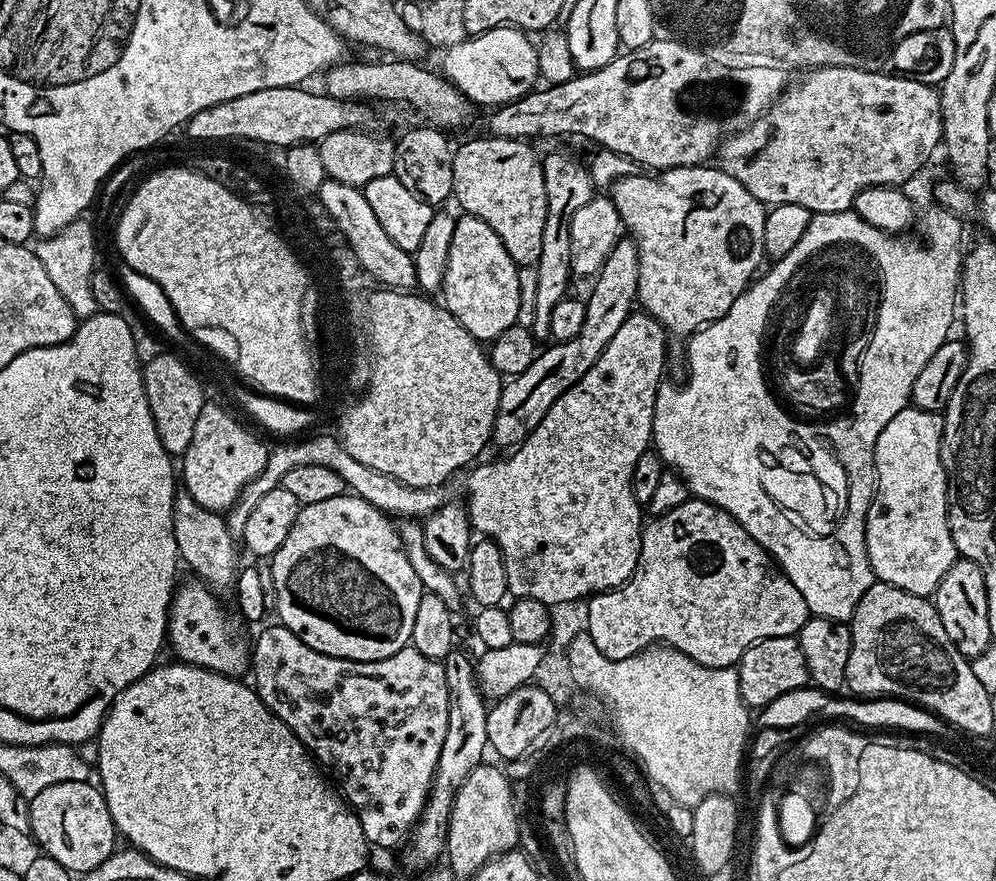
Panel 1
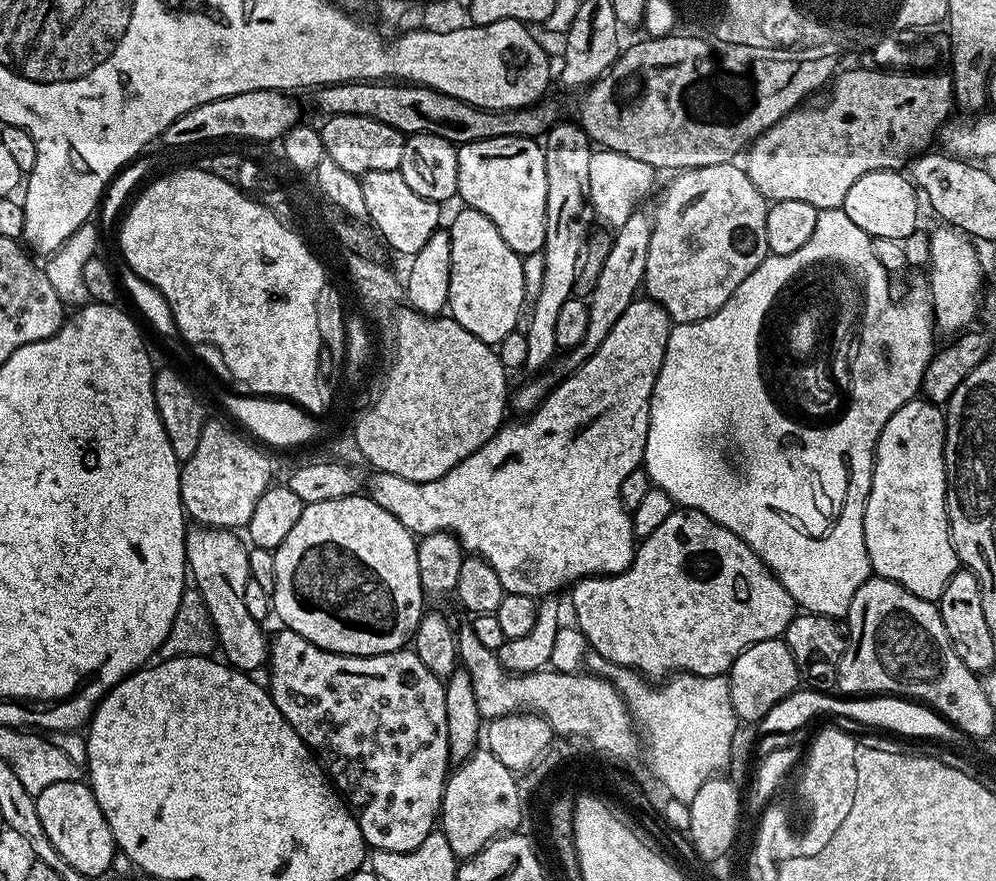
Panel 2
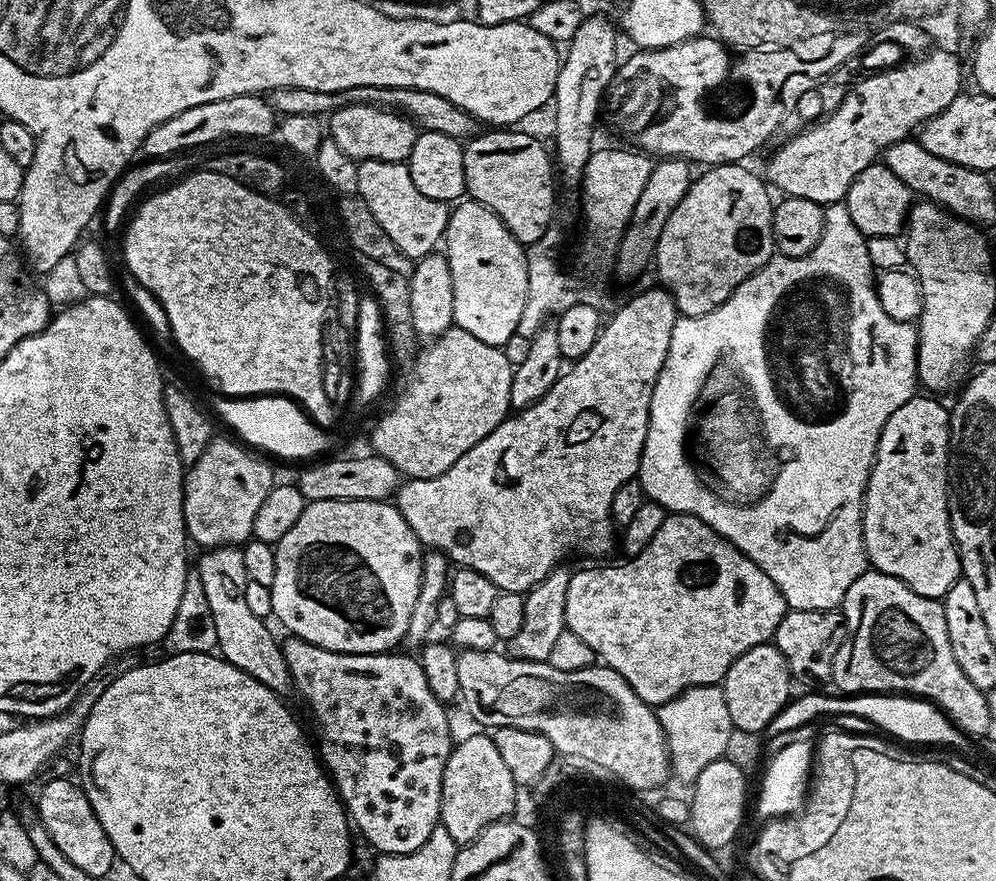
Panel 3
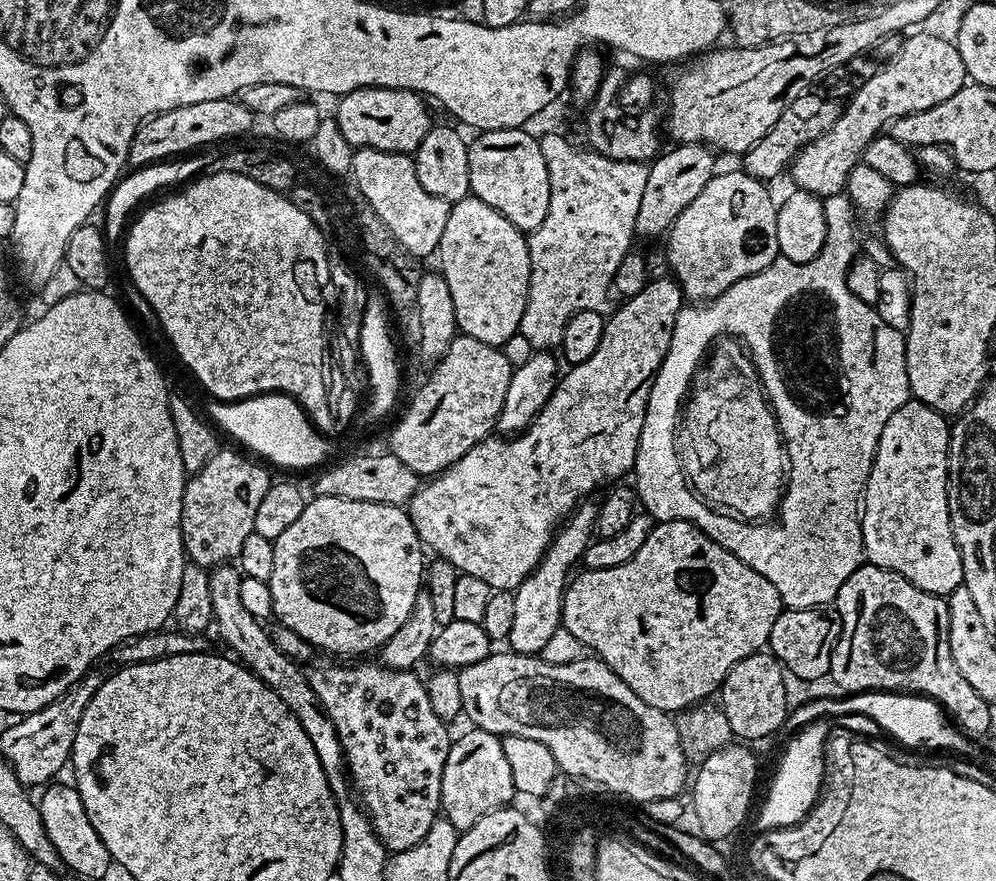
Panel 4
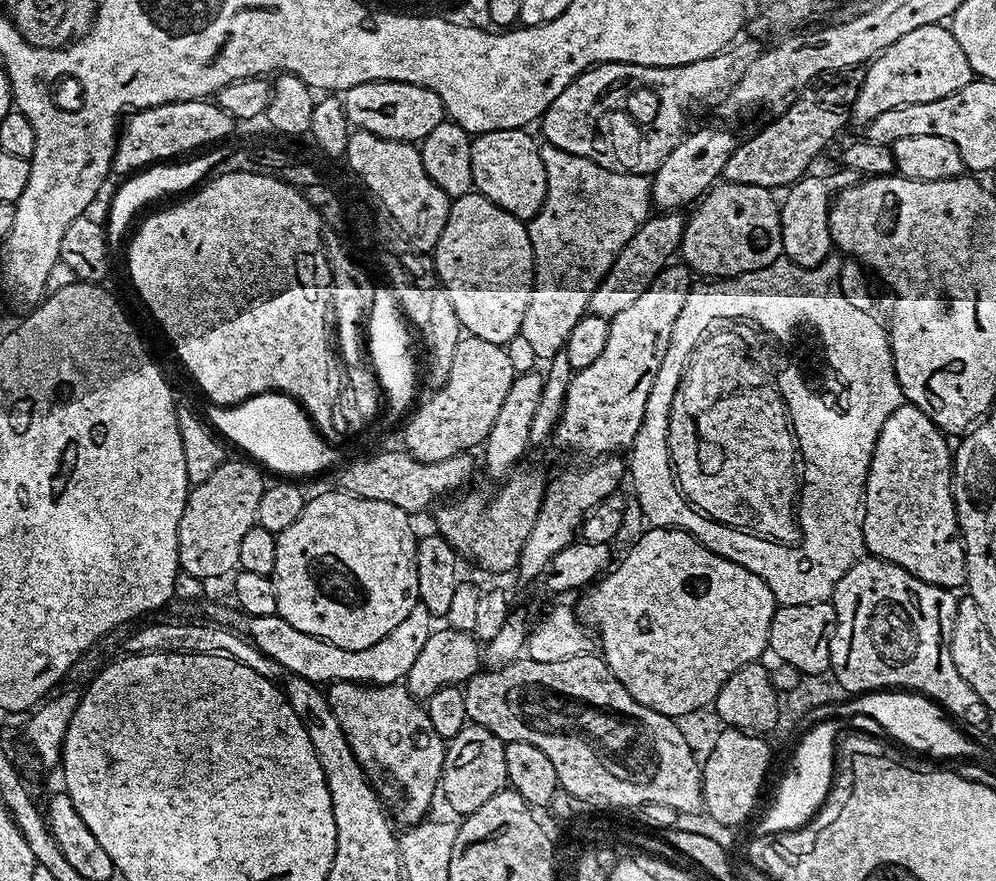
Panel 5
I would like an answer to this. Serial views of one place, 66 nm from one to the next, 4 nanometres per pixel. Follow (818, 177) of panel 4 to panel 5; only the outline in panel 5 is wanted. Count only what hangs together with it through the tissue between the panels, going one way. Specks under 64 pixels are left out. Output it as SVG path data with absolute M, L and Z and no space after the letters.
M944 24L921 26L919 30L898 38L894 46L867 65L858 98L852 107L852 120L866 126L878 118L878 114L894 110L894 106L946 98L946 94L962 90L962 86L969 84L973 78L970 62L966 62L966 54L962 54L962 46L958 46L951 27Z

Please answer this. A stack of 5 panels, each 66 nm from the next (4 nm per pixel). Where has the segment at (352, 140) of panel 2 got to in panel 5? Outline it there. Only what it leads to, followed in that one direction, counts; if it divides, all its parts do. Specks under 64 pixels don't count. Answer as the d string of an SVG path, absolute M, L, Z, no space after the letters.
M362 82L342 93L342 103L353 129L407 144L422 142L426 134L430 134L430 130L437 128L446 118L442 98L434 94L434 90L426 90L426 86L414 86L410 82Z

